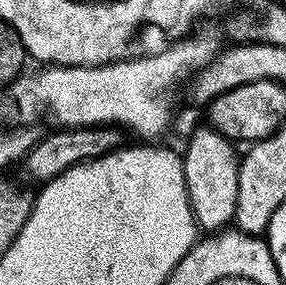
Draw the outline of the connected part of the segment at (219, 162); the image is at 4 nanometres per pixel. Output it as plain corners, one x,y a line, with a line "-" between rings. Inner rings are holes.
202,127
187,141
187,150
182,150
185,187
189,195
196,226
203,231
218,231
230,226
235,219
237,207
237,175
240,154
227,137
210,127

